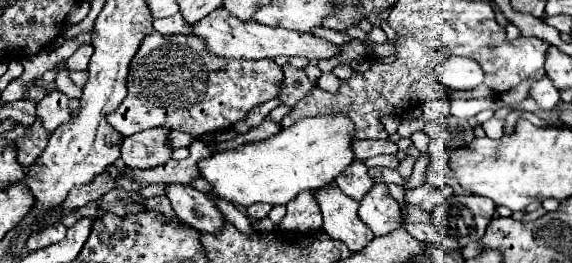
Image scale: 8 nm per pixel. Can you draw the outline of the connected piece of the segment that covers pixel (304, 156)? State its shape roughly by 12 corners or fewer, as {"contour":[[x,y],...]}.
{"contour":[[347,114],[201,160],[235,206],[287,204],[353,162]]}

